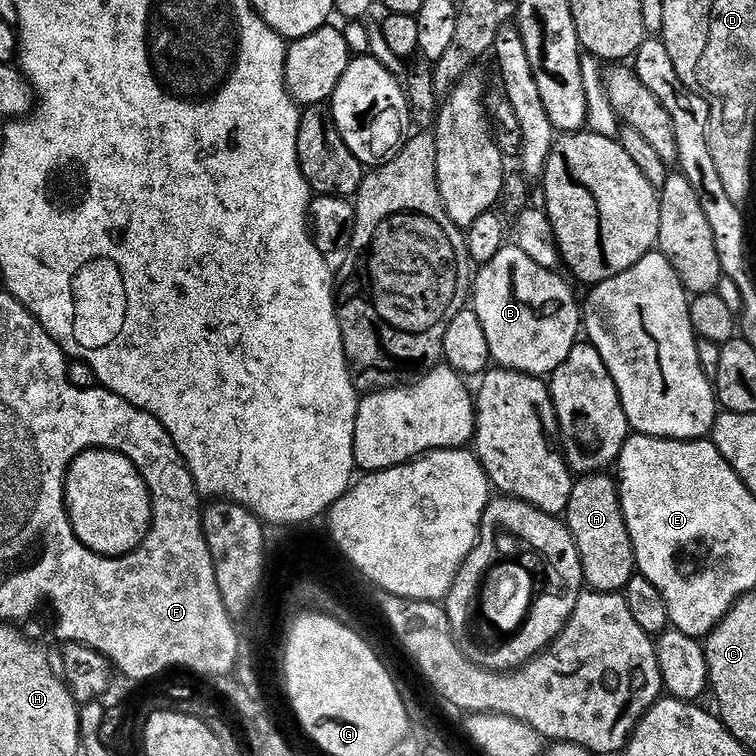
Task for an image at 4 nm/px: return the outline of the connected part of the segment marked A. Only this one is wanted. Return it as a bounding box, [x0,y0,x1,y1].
[566,474,638,592]

